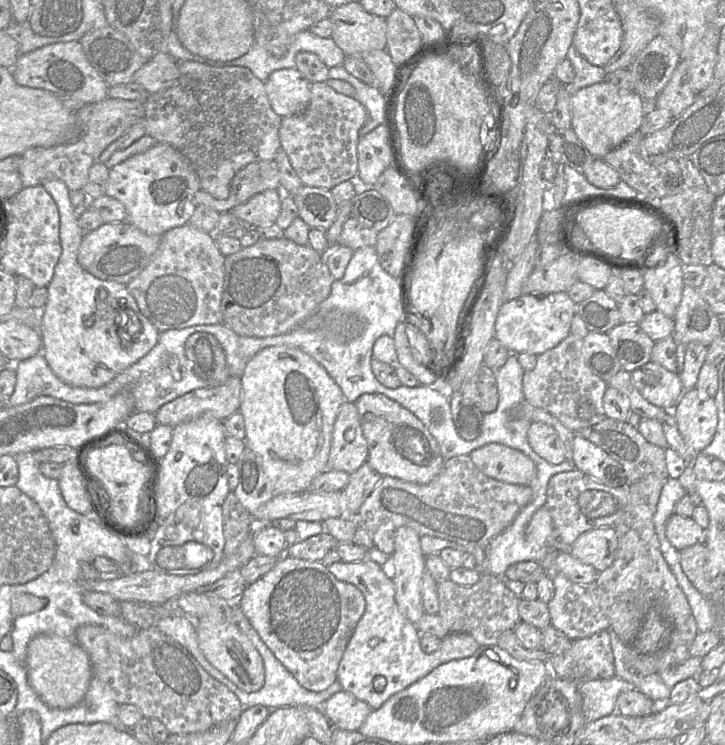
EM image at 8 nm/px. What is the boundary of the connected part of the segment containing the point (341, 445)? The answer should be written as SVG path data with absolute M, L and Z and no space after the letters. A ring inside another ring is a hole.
M344 402L334 423L328 468L352 474L368 457L368 446L363 435L355 403Z

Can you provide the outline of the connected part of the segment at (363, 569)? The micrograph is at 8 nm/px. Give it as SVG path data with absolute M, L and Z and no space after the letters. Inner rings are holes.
M372 559L362 562L338 561L327 569L338 580L357 587L364 595L365 611L357 623L337 669L342 690L367 703L373 710L380 708L391 696L427 676L441 664L471 657L480 647L465 633L449 633L439 649L426 654L420 647L421 634L399 610L395 586L387 567Z

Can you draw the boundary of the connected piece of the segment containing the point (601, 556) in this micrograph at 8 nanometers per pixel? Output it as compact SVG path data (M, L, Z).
M602 527L582 533L568 551L576 559L601 572L613 562L617 546L615 528Z

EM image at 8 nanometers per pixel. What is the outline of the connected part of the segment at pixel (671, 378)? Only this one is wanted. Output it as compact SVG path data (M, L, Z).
M649 361L631 372L632 382L650 403L672 411L684 393L679 374Z

